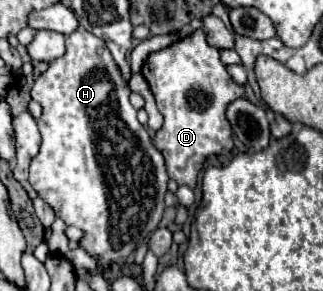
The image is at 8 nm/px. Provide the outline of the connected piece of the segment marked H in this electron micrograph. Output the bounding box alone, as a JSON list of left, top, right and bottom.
[29,29,167,273]

